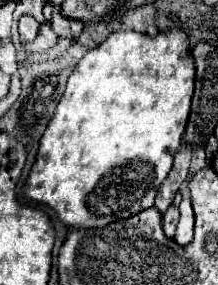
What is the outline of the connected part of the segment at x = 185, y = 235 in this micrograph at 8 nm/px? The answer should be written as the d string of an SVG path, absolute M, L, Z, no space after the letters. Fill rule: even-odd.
M184 197L180 203L180 221L176 227L174 241L178 245L188 245L192 241L192 235L194 235L194 209L192 209L190 199Z

